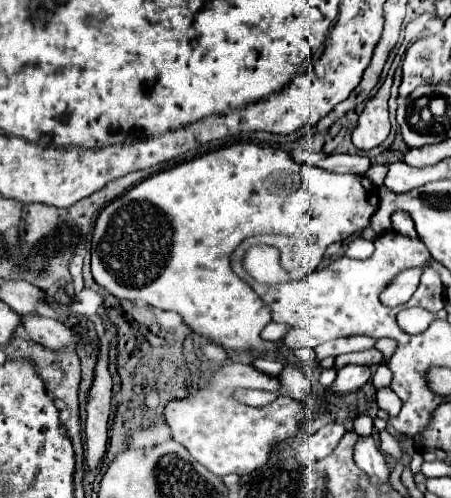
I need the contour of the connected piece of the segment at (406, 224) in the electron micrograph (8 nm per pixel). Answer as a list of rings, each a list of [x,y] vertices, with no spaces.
[[[397,211],[393,213],[391,221],[395,232],[401,232],[401,234],[411,236],[411,238],[415,238],[415,236],[417,236],[414,222],[407,212]]]

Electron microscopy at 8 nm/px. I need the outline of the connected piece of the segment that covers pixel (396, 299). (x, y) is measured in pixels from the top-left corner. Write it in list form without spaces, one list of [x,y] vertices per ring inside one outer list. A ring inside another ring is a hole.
[[[405,270],[405,272],[401,272],[397,278],[395,278],[395,282],[391,282],[385,290],[383,290],[383,294],[381,294],[381,302],[385,304],[385,306],[401,306],[401,304],[405,304],[411,296],[413,296],[413,292],[415,292],[415,288],[417,288],[417,284],[420,281],[421,270]]]

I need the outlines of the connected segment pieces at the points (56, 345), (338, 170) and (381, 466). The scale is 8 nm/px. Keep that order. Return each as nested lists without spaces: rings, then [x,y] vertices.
[[[25,314],[25,316],[21,316],[21,320],[23,320],[23,328],[29,334],[29,338],[37,344],[43,344],[45,348],[61,350],[67,346],[75,346],[79,342],[79,336],[71,328],[63,326],[61,322],[57,322],[53,318]]]
[[[331,154],[317,162],[319,168],[335,174],[365,174],[369,170],[369,158],[349,156],[349,154]]]
[[[359,436],[355,442],[355,452],[353,452],[355,464],[371,476],[371,482],[387,482],[389,470],[385,464],[385,456],[379,450],[379,444],[373,436]]]

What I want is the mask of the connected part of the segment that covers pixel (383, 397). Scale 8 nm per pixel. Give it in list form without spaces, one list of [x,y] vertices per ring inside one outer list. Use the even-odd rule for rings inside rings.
[[[390,387],[377,390],[376,402],[378,407],[387,411],[391,417],[397,416],[402,407],[400,398]]]

